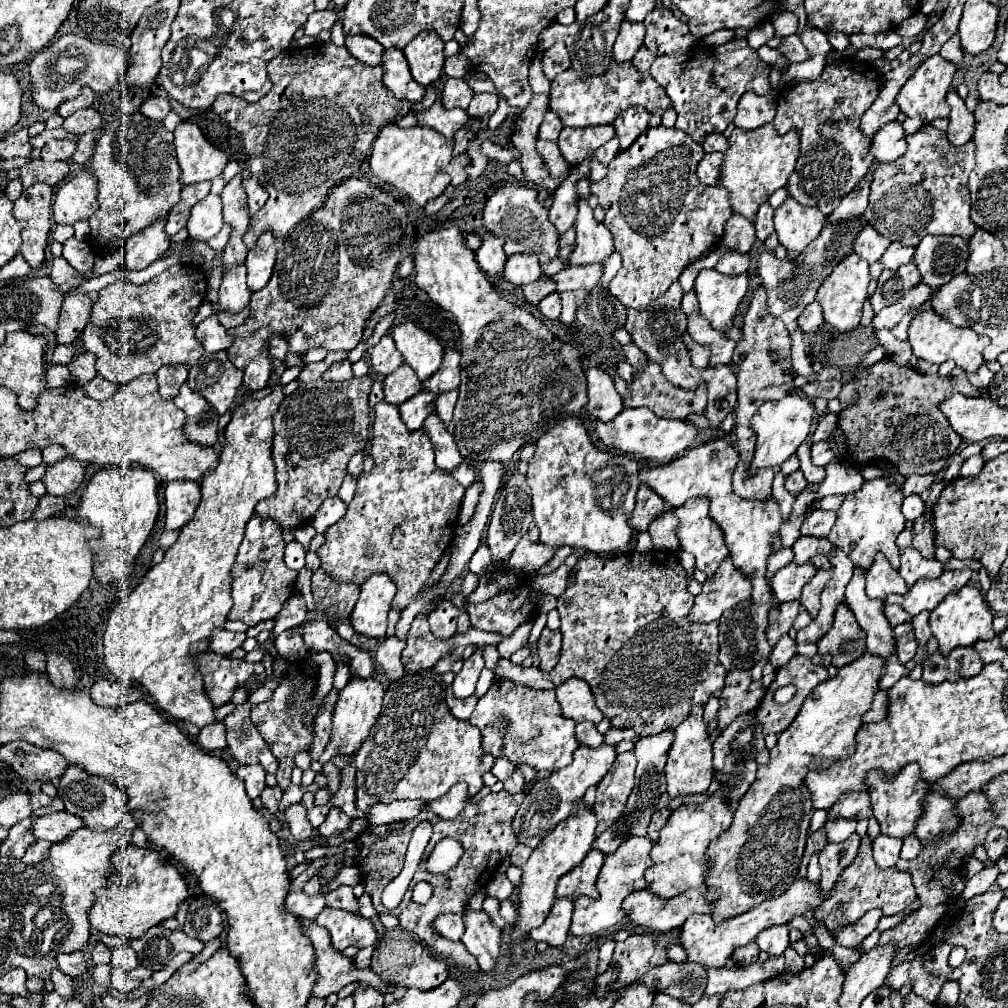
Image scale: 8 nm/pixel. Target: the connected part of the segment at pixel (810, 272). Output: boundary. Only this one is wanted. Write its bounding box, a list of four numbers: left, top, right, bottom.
[758,219,864,382]

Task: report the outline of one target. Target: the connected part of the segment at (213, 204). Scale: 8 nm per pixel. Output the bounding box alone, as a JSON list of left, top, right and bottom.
[186,195,222,241]

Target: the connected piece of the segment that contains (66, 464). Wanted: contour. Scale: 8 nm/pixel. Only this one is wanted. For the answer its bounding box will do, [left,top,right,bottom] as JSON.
[42,457,86,495]

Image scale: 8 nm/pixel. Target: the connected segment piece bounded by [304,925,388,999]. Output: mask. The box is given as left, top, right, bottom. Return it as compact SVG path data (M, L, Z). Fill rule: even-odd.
M310 925L308 929L304 929L304 935L310 939L316 951L314 969L318 971L318 979L312 989L312 997L324 999L330 993L338 993L344 985L352 981L362 981L380 991L388 987L384 981L380 981L380 977L372 969L354 969L352 959L342 957L342 953L332 947L330 935L324 927Z

